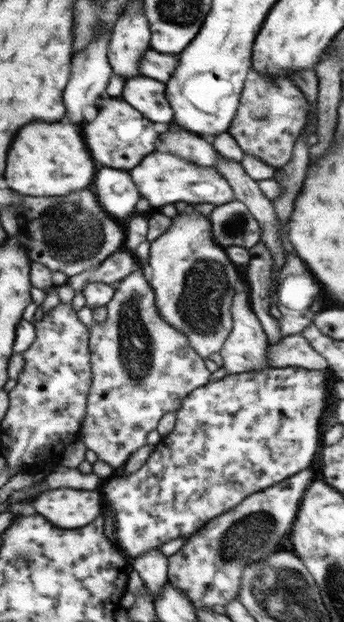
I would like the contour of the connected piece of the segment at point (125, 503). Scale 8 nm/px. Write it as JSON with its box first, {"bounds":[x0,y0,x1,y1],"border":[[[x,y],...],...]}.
{"bounds":[104,366,328,559],"border":[[[288,366],[282,368],[268,368],[264,371],[250,371],[239,374],[228,374],[226,377],[216,382],[210,382],[204,387],[198,388],[185,399],[185,404],[178,411],[178,425],[176,429],[157,444],[156,452],[150,457],[146,466],[132,469],[131,475],[122,475],[116,472],[114,477],[106,487],[104,487],[104,495],[108,499],[107,505],[113,512],[118,529],[117,537],[120,545],[126,549],[134,559],[144,555],[144,552],[158,549],[174,539],[180,537],[189,537],[198,534],[206,525],[218,517],[224,516],[226,513],[237,508],[244,500],[254,496],[256,493],[262,492],[267,488],[281,483],[283,480],[289,480],[291,476],[306,470],[306,467],[312,463],[314,453],[318,451],[318,441],[320,441],[320,431],[318,431],[318,423],[324,415],[324,409],[328,405],[328,375],[325,371],[314,371],[312,369],[304,369],[304,367]]]}

